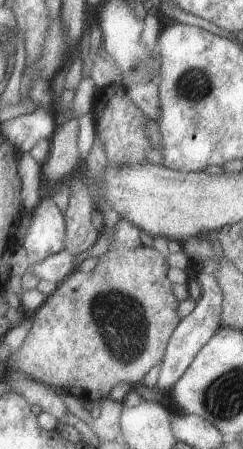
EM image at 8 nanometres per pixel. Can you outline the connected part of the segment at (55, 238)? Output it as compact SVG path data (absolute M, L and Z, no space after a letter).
M43 193L33 211L32 224L23 244L31 264L46 260L66 245L65 217L49 193Z

